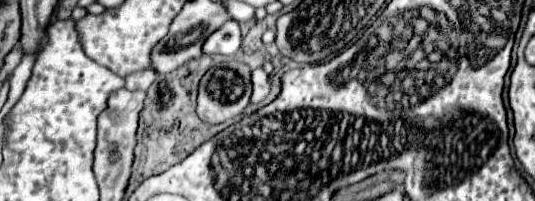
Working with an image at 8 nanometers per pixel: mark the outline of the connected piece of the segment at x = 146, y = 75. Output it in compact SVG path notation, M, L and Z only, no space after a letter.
M154 69L138 71L138 73L134 73L134 75L130 75L130 77L126 79L126 89L130 89L130 91L148 89L148 87L154 83L154 79L156 79L156 77L158 77L158 73L156 73Z

